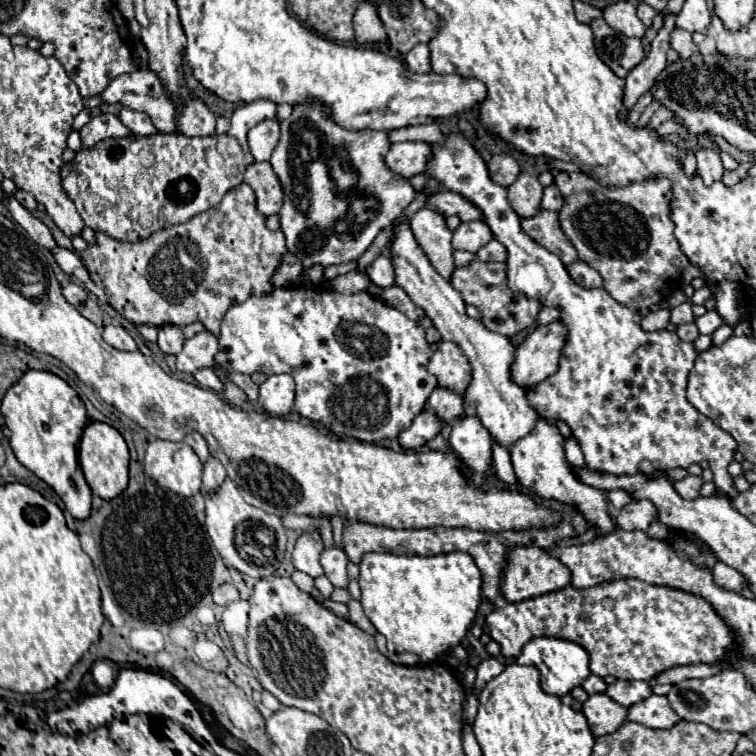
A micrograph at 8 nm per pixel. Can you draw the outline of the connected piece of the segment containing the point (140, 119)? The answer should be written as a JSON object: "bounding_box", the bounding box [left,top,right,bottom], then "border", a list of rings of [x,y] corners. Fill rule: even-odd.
{"bounding_box":[118,108,156,136],"border":[[[122,108],[122,112],[120,112],[118,118],[120,118],[120,122],[122,122],[124,126],[128,126],[128,128],[132,130],[132,134],[136,134],[136,136],[150,136],[150,134],[156,132],[156,128],[152,126],[150,118],[148,118],[144,112],[136,112],[136,110],[132,110],[132,108]]]}

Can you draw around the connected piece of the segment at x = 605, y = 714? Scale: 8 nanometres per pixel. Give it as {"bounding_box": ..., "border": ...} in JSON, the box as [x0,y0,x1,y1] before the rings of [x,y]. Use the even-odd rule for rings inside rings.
{"bounding_box":[582,694,628,738],"border":[[[592,694],[582,704],[582,712],[588,718],[590,730],[596,738],[616,732],[616,728],[620,728],[626,722],[628,714],[628,710],[616,704],[608,694]]]}

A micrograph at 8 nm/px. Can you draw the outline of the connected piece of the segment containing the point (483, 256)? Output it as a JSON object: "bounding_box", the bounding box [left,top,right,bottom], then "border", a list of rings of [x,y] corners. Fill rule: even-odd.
{"bounding_box":[476,240,508,262],"border":[[[490,240],[484,248],[480,248],[476,252],[476,256],[482,262],[504,262],[508,258],[508,252],[506,252],[504,244],[500,244],[498,240]]]}

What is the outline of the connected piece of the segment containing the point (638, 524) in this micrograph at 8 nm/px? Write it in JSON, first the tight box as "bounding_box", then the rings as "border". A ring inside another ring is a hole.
{"bounding_box":[616,500,656,530],"border":[[[634,500],[620,510],[616,524],[622,530],[648,530],[648,526],[656,520],[656,506],[650,500]]]}

